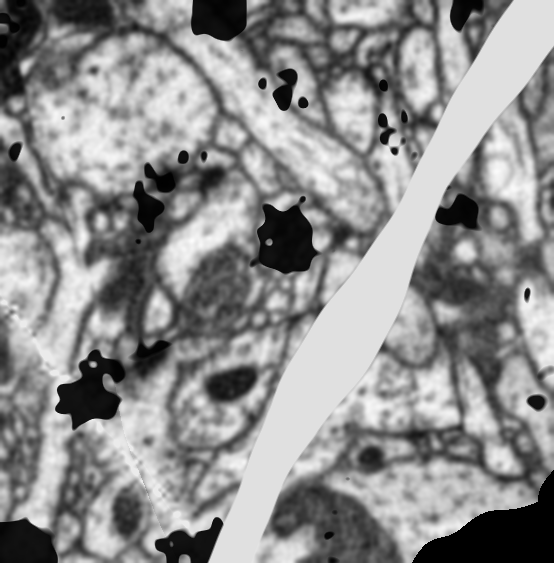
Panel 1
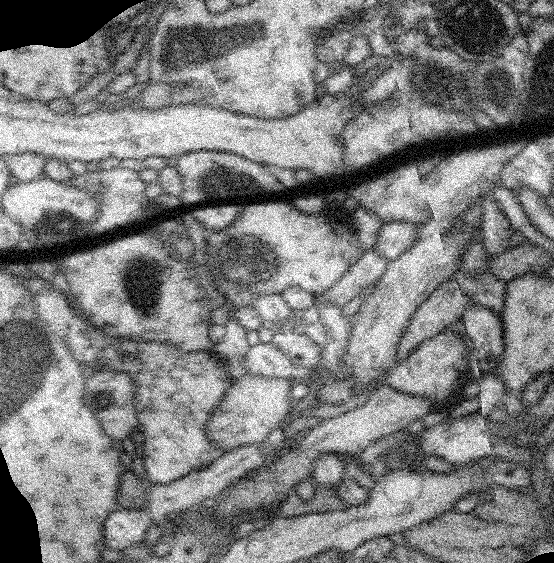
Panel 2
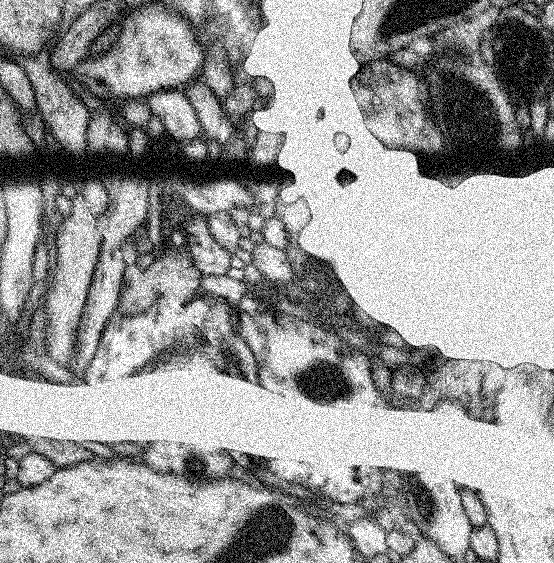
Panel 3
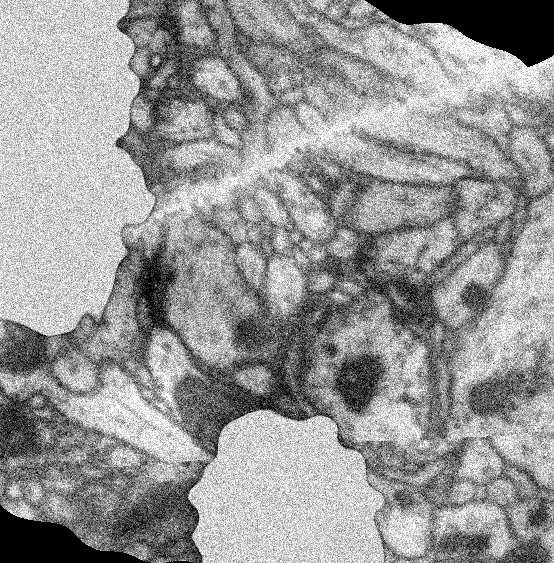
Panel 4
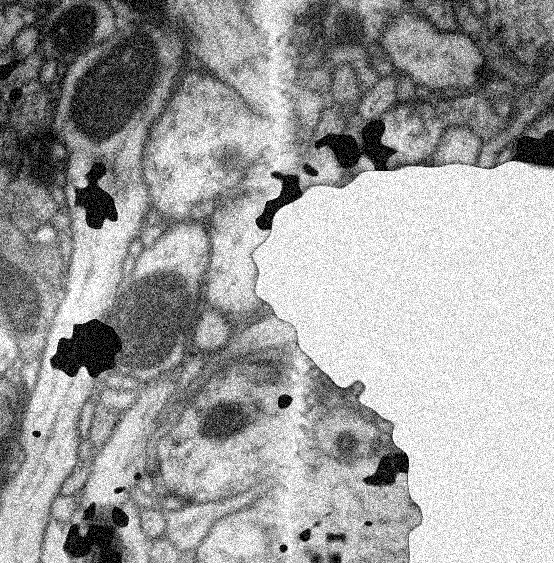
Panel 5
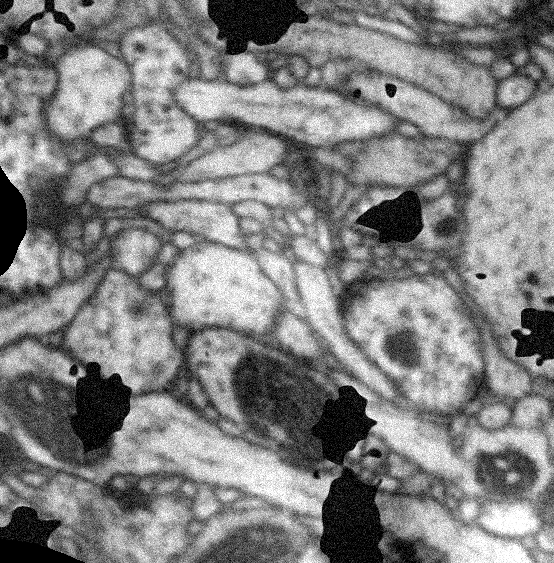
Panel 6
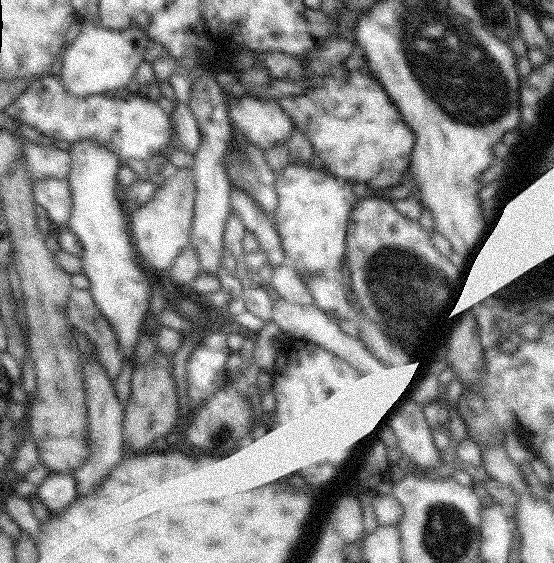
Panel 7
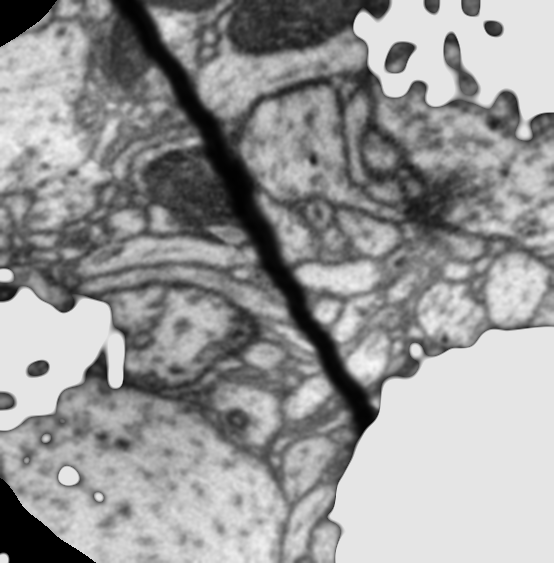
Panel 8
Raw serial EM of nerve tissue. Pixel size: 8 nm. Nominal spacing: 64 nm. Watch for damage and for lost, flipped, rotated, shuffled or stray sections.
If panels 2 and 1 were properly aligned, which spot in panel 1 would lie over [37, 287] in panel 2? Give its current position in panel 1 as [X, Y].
[211, 479]

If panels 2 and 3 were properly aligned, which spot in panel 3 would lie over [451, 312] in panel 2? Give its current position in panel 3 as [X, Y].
[228, 146]

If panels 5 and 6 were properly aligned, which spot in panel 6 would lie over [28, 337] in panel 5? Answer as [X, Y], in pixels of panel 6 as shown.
[303, 538]

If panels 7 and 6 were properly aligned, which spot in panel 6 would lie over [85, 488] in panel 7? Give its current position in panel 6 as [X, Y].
[510, 113]

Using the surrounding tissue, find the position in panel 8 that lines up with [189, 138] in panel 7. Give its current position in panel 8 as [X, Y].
[404, 287]

